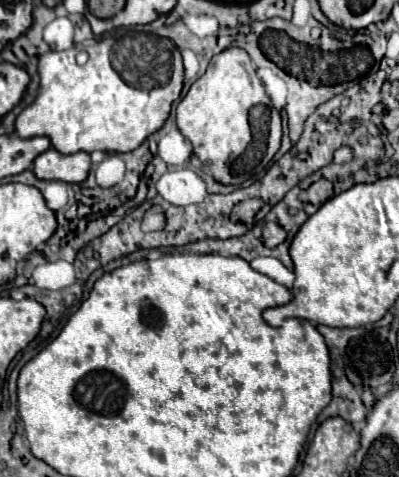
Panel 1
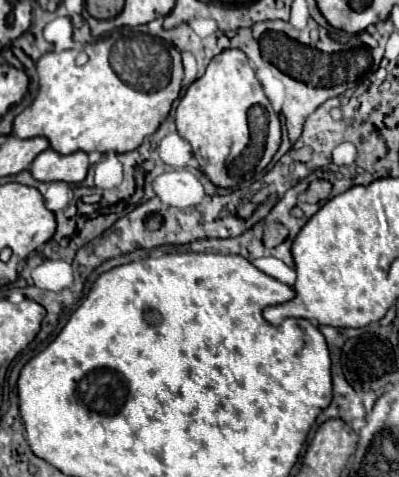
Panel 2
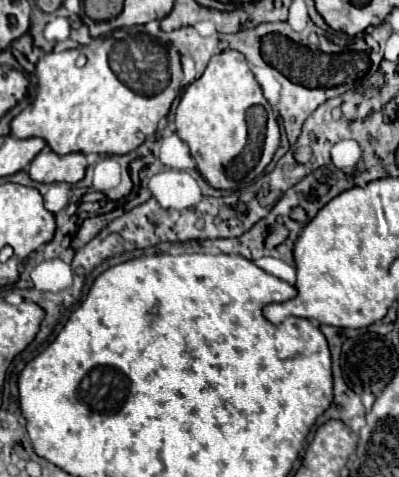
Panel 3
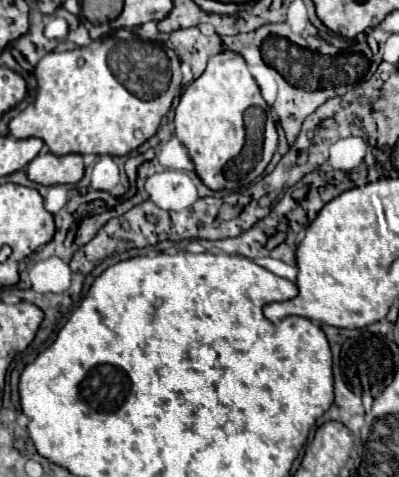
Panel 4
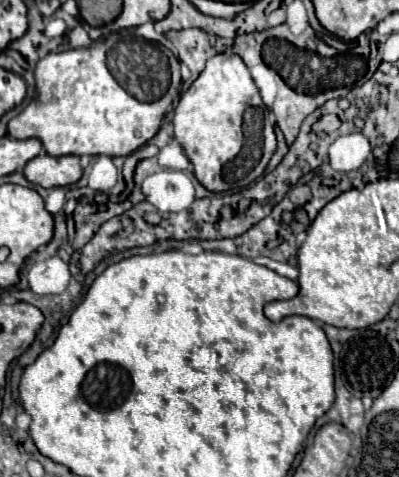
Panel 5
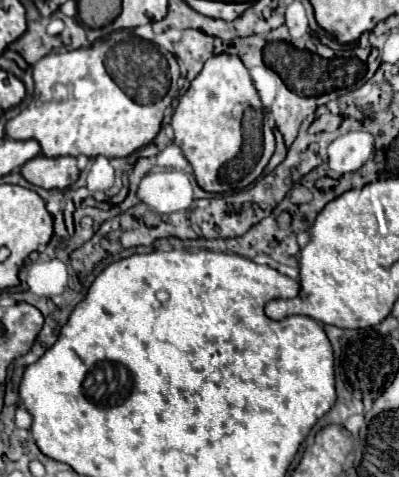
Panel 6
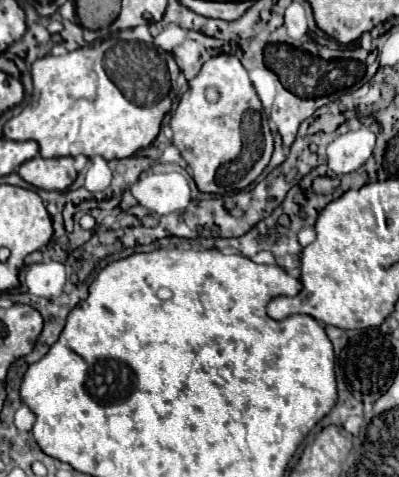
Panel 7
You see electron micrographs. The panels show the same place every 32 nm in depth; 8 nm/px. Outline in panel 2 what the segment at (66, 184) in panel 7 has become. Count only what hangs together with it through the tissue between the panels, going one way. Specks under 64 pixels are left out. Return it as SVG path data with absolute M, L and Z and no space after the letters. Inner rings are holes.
M48 148L40 156L36 156L30 172L36 180L42 180L42 182L62 180L68 184L76 184L86 178L88 168L90 168L90 162L86 152L74 152L74 154L62 156L56 150Z

